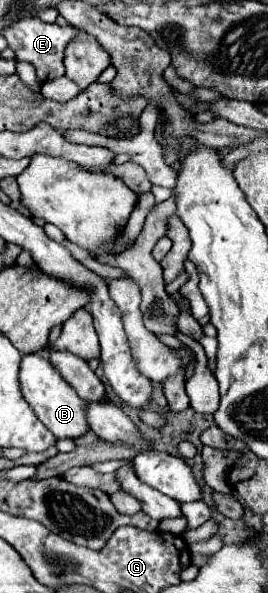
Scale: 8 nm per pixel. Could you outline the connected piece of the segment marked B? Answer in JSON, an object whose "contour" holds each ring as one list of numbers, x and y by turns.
{"contour":[[29,353,21,357,19,367,19,385,21,395,29,403,29,407,35,411,37,419,55,435,55,437,69,437,75,439,89,431,89,425,85,421,85,401,75,393,71,385,67,385,57,369,41,355,41,353]]}

